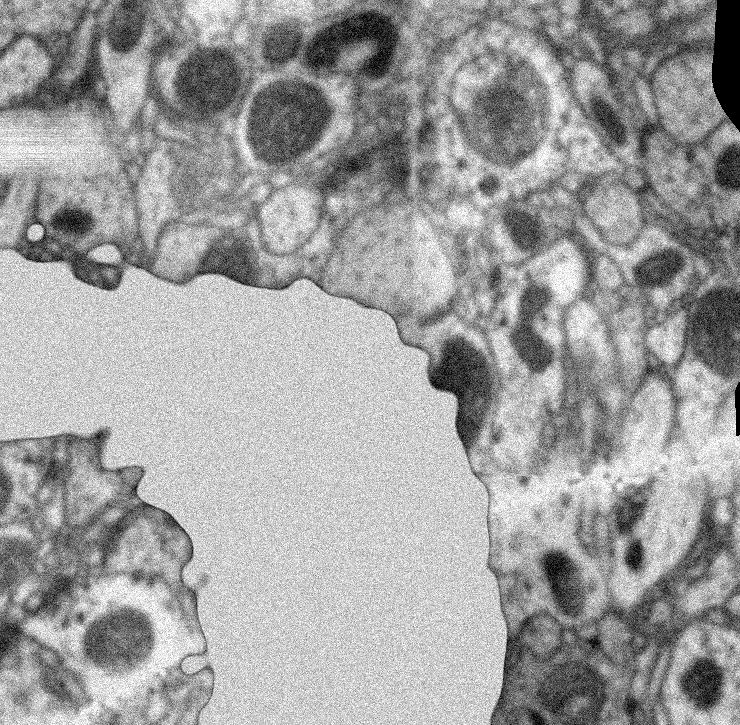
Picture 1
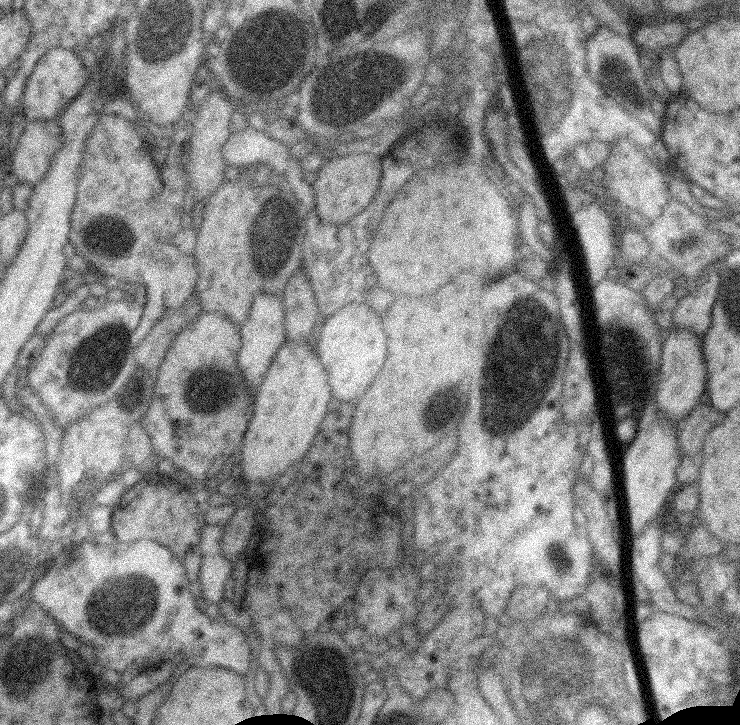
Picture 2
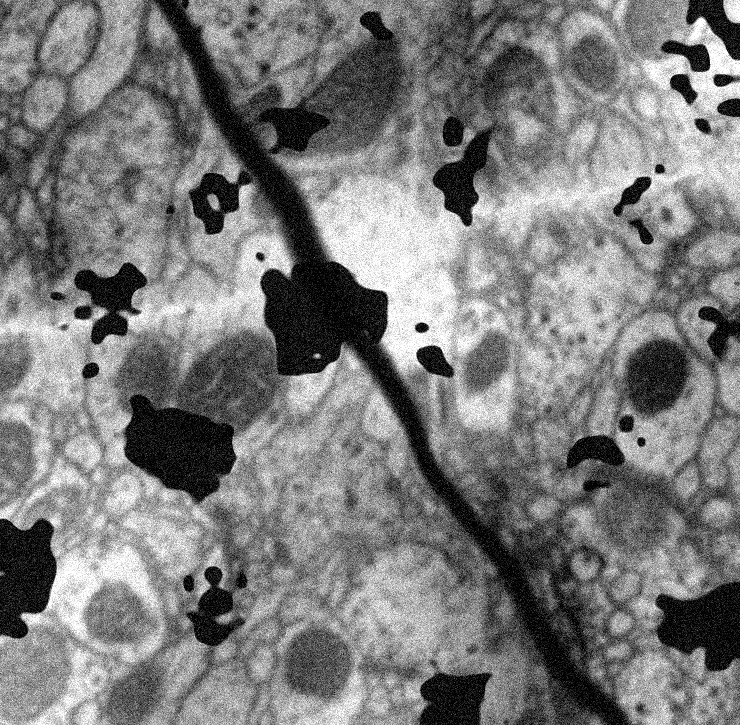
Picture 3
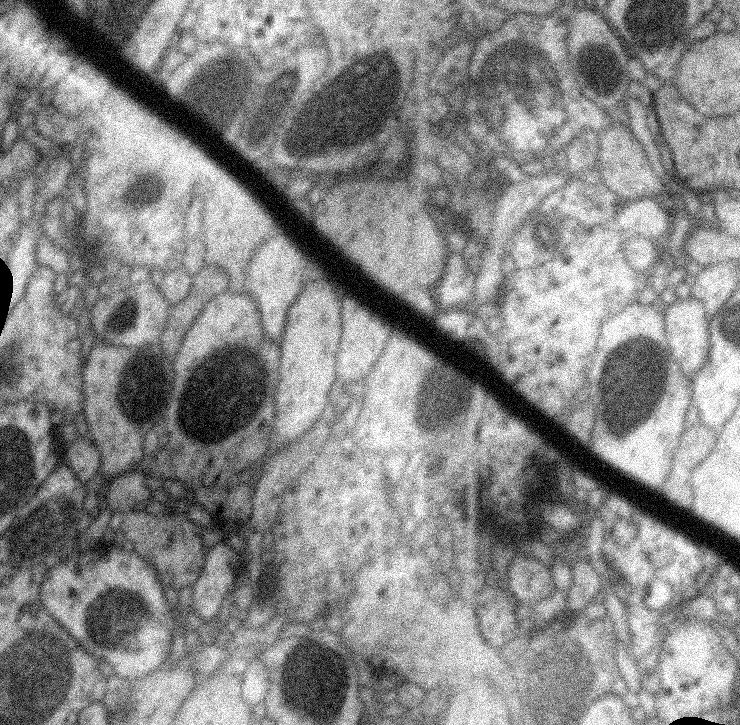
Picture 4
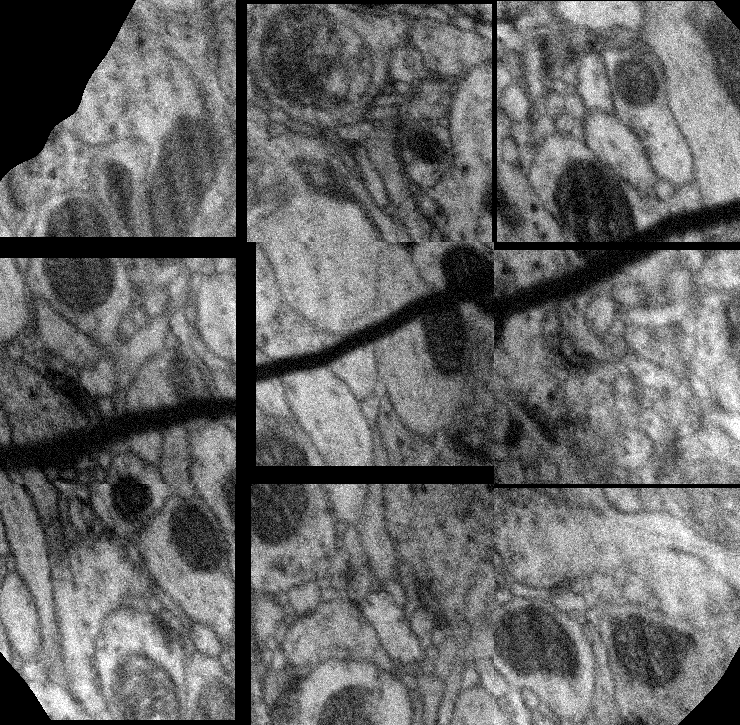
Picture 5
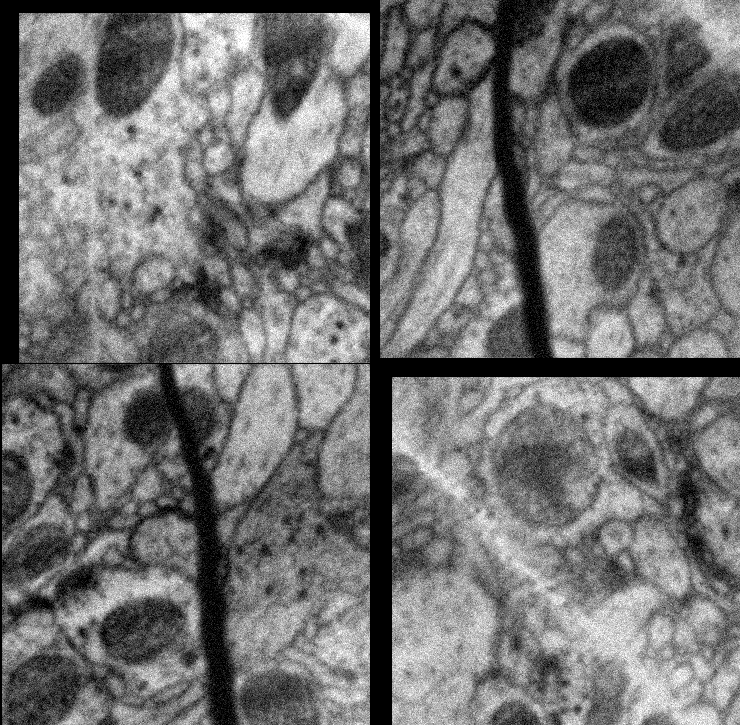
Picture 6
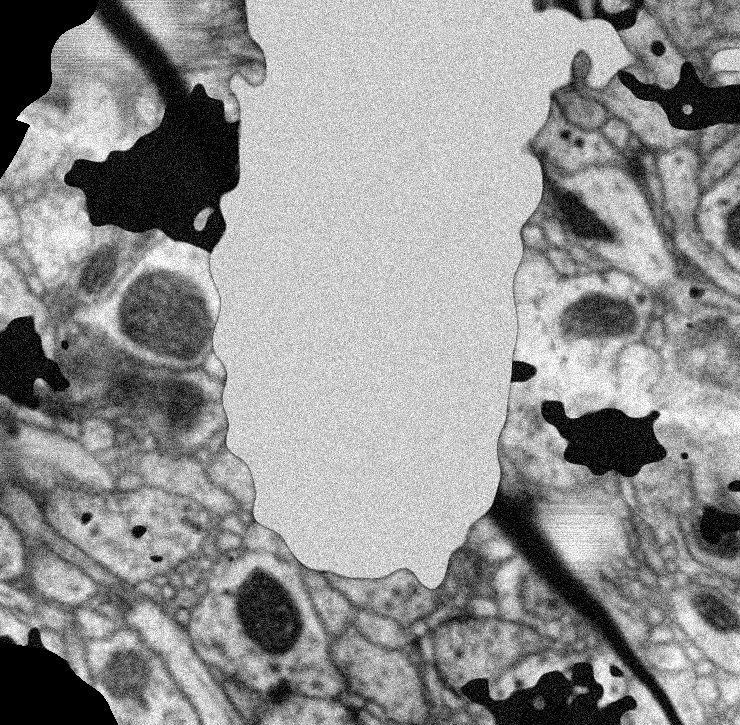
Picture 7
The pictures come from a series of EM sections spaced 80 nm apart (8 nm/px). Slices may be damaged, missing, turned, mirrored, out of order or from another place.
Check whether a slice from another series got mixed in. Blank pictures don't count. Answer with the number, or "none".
none

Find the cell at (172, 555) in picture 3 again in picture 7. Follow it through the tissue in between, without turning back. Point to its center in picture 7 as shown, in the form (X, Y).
(471, 655)

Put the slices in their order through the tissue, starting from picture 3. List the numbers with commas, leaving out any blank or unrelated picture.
3, 4, 5, 6, 2, 1, 7

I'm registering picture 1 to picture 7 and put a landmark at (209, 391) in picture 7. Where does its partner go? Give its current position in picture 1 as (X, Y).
(236, 197)

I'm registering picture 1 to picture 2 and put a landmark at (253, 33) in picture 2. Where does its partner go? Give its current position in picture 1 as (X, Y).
(196, 64)

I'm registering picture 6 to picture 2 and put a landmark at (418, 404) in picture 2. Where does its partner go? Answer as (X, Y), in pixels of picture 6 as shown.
(34, 88)

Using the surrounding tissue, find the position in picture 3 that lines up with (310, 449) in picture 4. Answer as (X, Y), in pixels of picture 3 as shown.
(313, 448)

